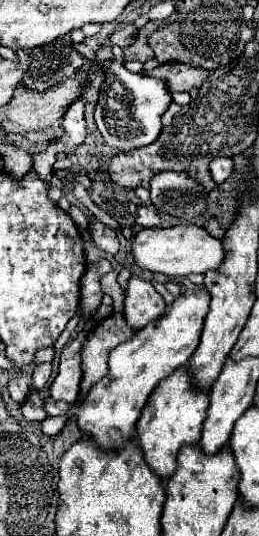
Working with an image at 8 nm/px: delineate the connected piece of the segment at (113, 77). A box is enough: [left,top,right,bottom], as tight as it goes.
[95,47,171,151]

